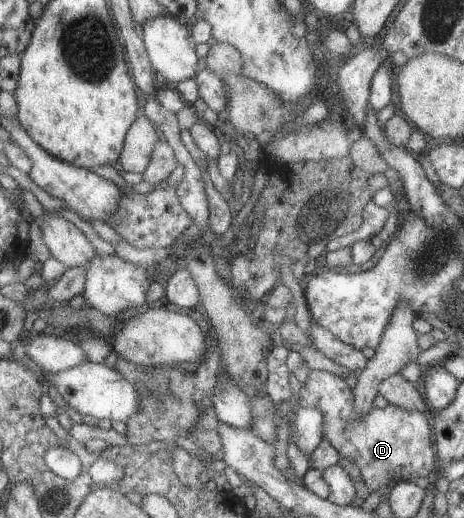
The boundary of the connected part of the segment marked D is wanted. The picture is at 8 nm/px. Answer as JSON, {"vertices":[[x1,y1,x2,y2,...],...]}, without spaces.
{"vertices":[[311,370,309,380,299,392,300,407,314,406,324,414,323,440,330,442,345,458,352,458,359,469,369,492,394,484,397,481,414,481,415,478,432,477,432,458,436,457,432,446,432,432,422,412,405,410,392,404,384,408,373,407,362,422,355,418,354,391,344,380,344,373,333,374]]}

